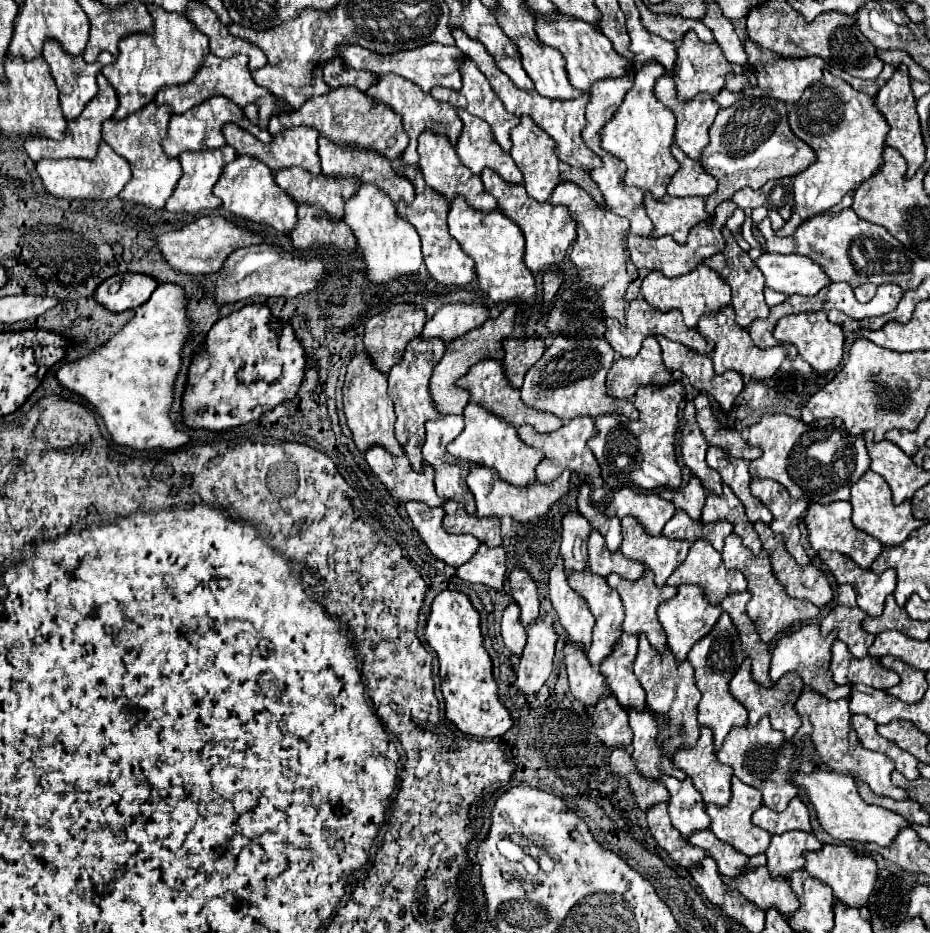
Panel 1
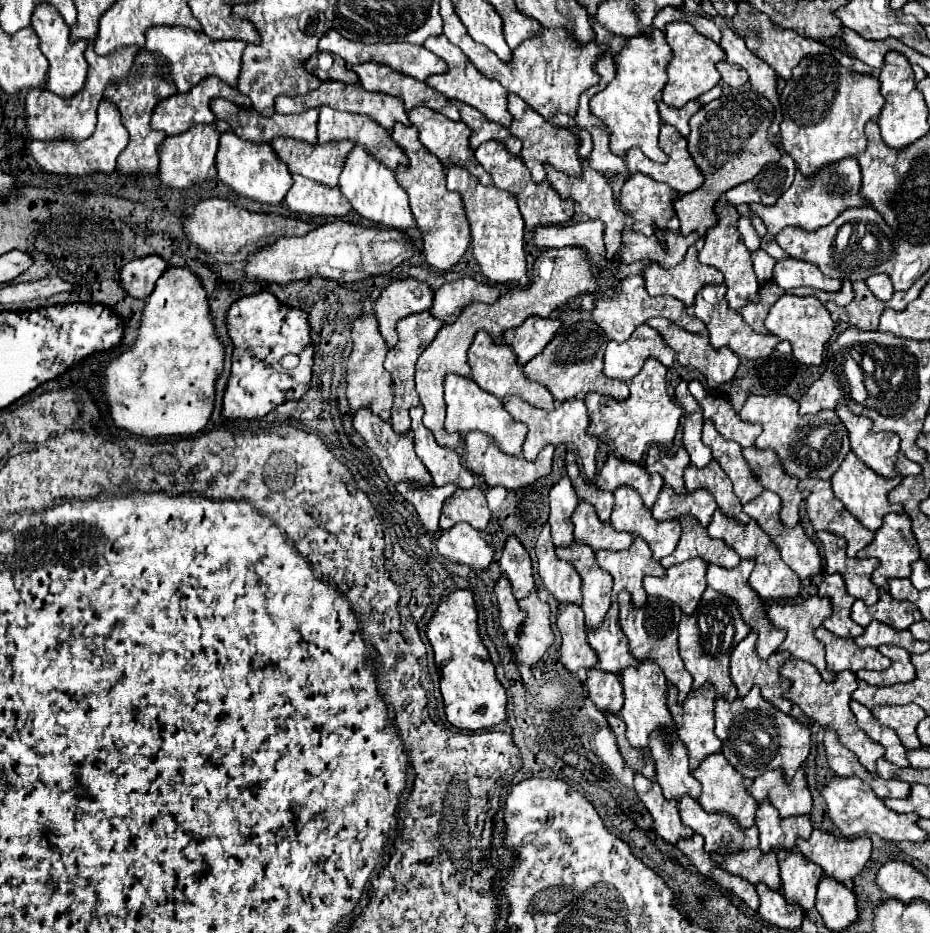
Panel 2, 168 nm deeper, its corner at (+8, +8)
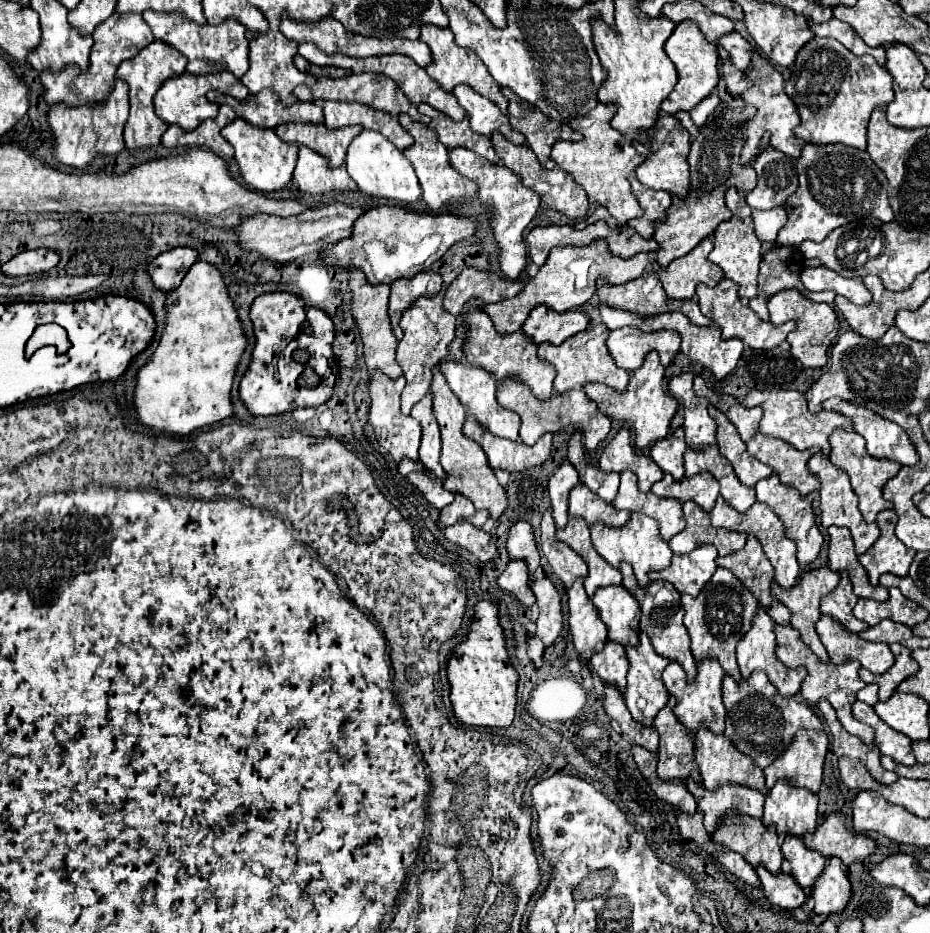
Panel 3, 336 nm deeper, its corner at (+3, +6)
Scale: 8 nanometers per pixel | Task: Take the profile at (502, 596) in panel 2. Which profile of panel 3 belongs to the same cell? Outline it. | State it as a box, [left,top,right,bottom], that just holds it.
[498,560,536,608]

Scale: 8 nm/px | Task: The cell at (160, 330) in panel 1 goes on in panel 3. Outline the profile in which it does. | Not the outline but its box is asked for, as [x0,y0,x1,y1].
[134,262,246,436]

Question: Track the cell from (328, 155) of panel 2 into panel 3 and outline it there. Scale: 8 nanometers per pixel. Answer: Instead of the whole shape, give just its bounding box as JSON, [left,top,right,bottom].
[276,124,362,168]

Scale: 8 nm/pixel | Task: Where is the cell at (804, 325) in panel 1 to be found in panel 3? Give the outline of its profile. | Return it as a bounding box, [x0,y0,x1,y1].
[768,290,840,368]

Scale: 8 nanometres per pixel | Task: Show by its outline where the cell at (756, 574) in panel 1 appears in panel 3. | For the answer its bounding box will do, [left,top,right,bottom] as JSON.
[710,496,800,588]

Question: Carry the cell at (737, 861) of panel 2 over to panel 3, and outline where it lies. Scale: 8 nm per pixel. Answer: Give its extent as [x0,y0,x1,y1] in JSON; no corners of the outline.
[714,814,782,874]

